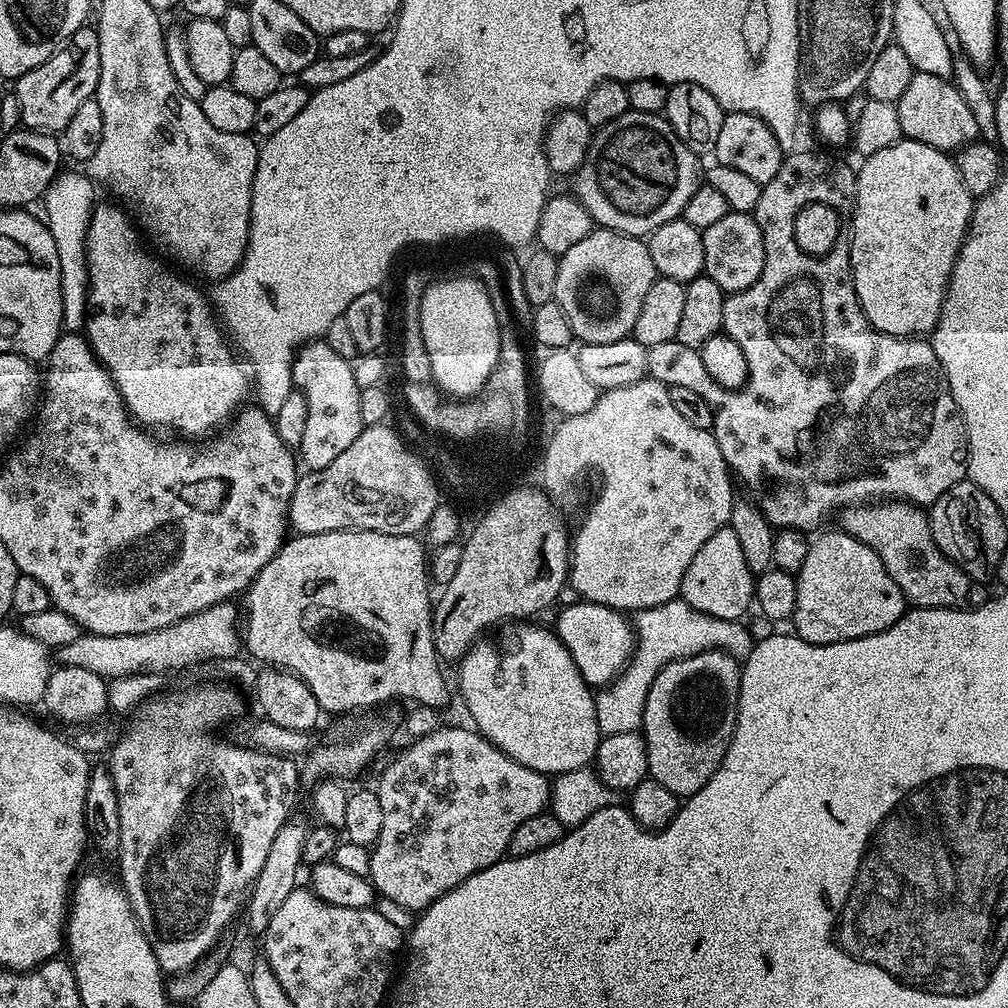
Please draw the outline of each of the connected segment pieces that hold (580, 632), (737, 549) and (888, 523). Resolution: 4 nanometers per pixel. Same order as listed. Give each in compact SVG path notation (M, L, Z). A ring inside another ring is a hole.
M575 602L560 612L554 631L574 658L574 666L593 689L600 690L612 683L623 672L632 653L636 651L636 634L625 613L601 604Z
M730 526L719 528L694 554L694 562L686 570L680 583L680 596L694 610L714 618L740 620L743 612L754 604L754 573L746 566L746 557L738 542L738 534Z
M895 498L887 502L857 504L839 513L839 527L846 534L858 538L886 566L886 574L898 582L905 601L917 608L983 608L990 599L985 585L972 580L934 542L932 522L923 507Z

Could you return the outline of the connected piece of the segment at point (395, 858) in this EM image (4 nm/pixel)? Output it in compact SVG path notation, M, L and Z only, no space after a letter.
M441 726L424 737L418 737L411 741L409 748L404 748L384 768L380 776L380 785L375 789L378 798L382 802L382 834L378 834L378 842L373 844L370 851L370 879L372 887L380 896L390 898L390 902L398 902L398 906L406 906L414 914L419 914L433 904L442 894L454 890L466 878L478 874L478 870L486 870L486 866L494 866L500 860L505 859L510 838L526 818L534 818L534 814L545 811L550 804L550 780L543 772L535 772L510 758L505 752L500 752L494 745L485 740L475 727L447 728Z

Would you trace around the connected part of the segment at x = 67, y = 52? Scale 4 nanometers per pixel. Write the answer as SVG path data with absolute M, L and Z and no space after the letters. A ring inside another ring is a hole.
M90 26L82 27L42 66L15 79L14 91L23 127L29 131L63 131L82 102L95 95L100 70L101 52L96 31Z

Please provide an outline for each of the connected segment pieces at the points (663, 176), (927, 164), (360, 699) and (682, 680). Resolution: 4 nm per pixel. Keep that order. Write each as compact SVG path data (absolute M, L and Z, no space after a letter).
M628 111L622 114L622 118L614 118L614 122L610 122L606 126L595 129L592 141L588 147L586 158L582 162L580 169L574 174L574 179L571 181L571 191L576 199L582 202L582 206L586 206L586 210L591 214L593 221L601 228L613 228L616 232L621 232L627 236L639 236L646 238L654 230L658 230L658 226L666 226L666 222L671 220L681 219L684 215L684 207L686 202L690 202L694 190L698 190L702 183L702 164L698 161L697 153L692 152L686 146L686 142L682 142L682 138L678 138L678 134L674 130L674 126L670 126L670 122L661 113L646 114L645 112Z
M901 138L896 144L878 150L874 155L863 161L864 165L856 172L856 195L854 207L850 213L852 219L852 232L850 231L850 247L848 253L852 259L852 281L854 290L858 294L858 302L866 314L868 321L878 332L885 332L891 336L901 338L920 338L931 333L938 321L940 311L944 305L944 295L948 293L948 283L956 265L956 259L964 245L964 237L968 235L968 225L972 222L974 198L966 190L962 182L962 174L958 174L955 159L949 153L939 152L934 146L926 146L922 142L914 142Z
M345 530L343 532L323 532L322 534L310 534L309 536L301 536L299 534L293 535L291 538L285 539L284 545L278 550L278 554L274 554L274 558L270 558L270 562L266 562L266 566L262 566L262 570L248 585L246 591L243 593L242 601L244 600L244 608L242 604L242 644L248 652L253 661L261 660L259 663L264 666L271 666L273 668L282 668L286 672L293 672L298 678L302 678L302 682L306 682L306 686L310 686L310 690L314 694L314 698L318 698L318 706L325 713L328 712L356 712L359 708L372 708L375 704L384 704L387 700L392 700L395 696L405 696L406 699L412 700L417 705L425 704L428 707L437 710L443 709L443 704L448 700L448 684L444 681L444 672L442 661L436 655L436 647L434 646L434 638L432 637L432 609L434 607L434 596L428 593L430 589L430 564L426 559L426 552L424 556L425 545L419 544L419 539L416 536L395 536L394 534L382 534L381 532L358 532L355 530Z
M709 650L670 662L654 678L650 694L646 694L642 735L648 754L648 775L662 782L666 790L678 797L693 796L710 782L714 770L724 761L726 750L736 729L738 698L740 697L741 665L730 653Z

